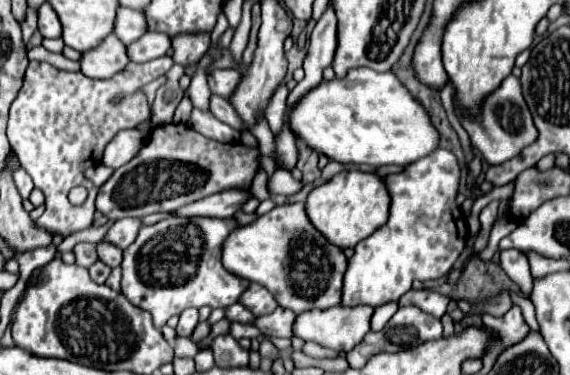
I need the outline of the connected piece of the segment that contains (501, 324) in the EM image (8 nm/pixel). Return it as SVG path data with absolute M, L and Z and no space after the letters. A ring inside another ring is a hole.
M516 304L510 308L510 312L504 314L504 318L492 318L492 316L484 314L482 320L486 326L494 328L502 336L504 346L512 346L512 344L520 342L526 336L526 332L530 330L528 324L524 322L520 306L516 306Z

